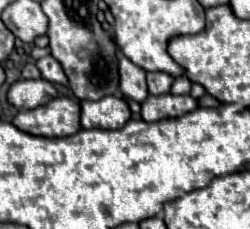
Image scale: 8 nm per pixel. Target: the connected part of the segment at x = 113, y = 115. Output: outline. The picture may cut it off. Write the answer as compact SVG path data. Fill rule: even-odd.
M105 96L97 102L81 100L81 128L101 128L101 130L119 130L131 118L131 110L125 100L115 96Z

